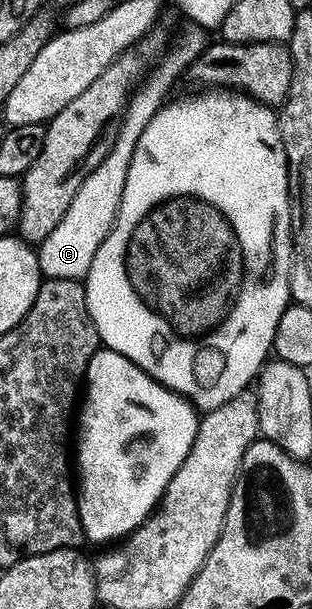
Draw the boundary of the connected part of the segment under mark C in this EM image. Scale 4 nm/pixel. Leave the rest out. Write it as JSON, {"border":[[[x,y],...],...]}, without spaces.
{"border":[[[189,26],[189,29],[178,38],[177,45],[162,58],[161,65],[154,72],[152,69],[148,76],[137,84],[120,118],[117,137],[107,158],[103,158],[103,162],[90,167],[87,178],[83,178],[83,186],[79,186],[75,198],[71,198],[71,206],[67,206],[67,214],[63,214],[59,226],[55,226],[55,230],[51,230],[51,234],[47,234],[47,238],[40,241],[36,249],[42,277],[51,280],[71,278],[84,281],[91,270],[91,262],[95,262],[95,250],[99,250],[99,246],[117,222],[119,206],[127,182],[127,170],[131,166],[135,146],[139,146],[139,134],[147,130],[147,122],[151,122],[151,118],[155,118],[157,111],[166,103],[165,95],[172,90],[177,75],[180,72],[184,73],[189,65],[205,51],[207,47],[205,36],[207,36],[206,29]]]}

